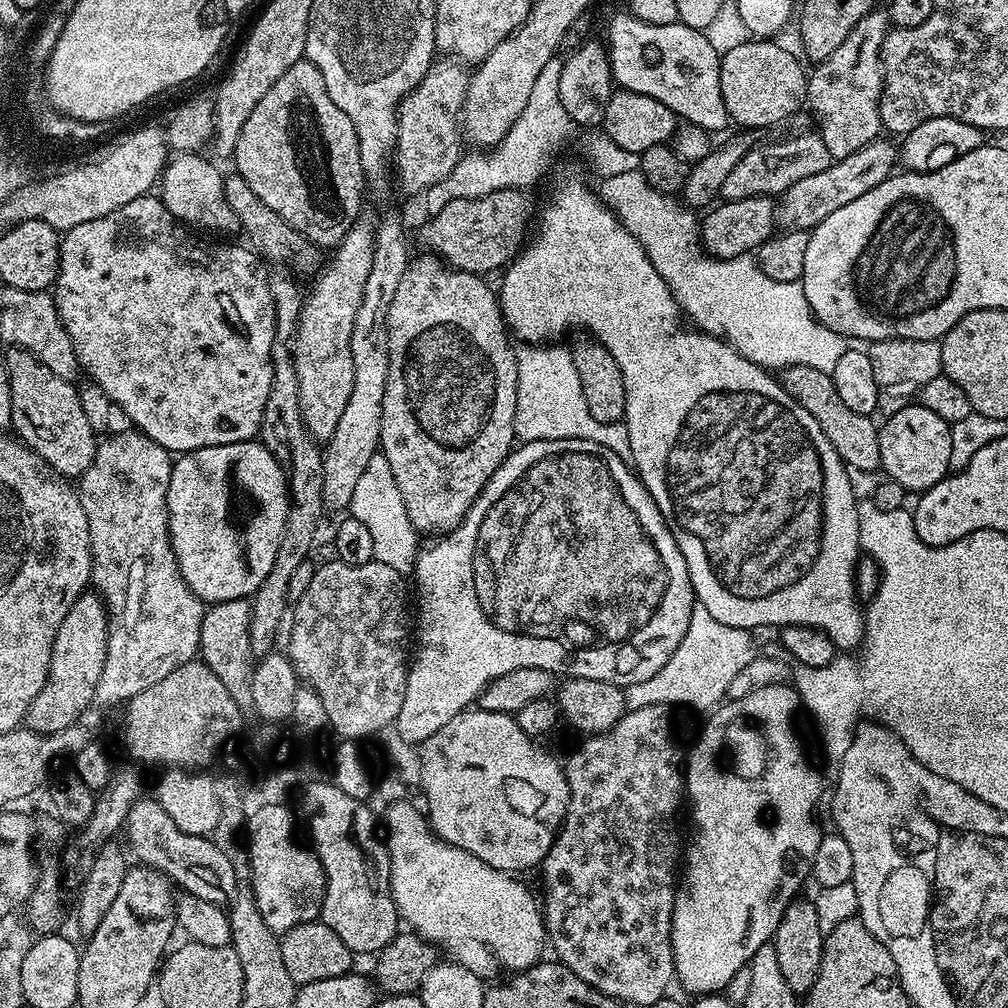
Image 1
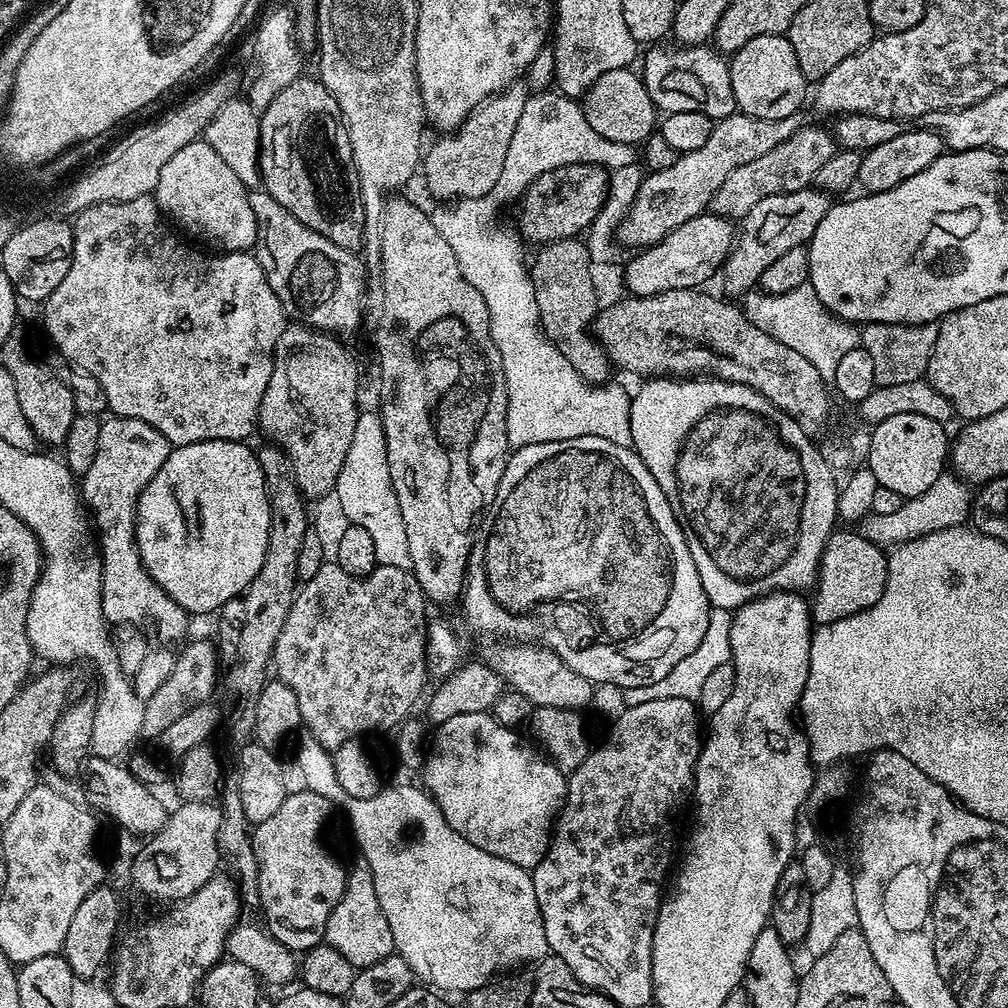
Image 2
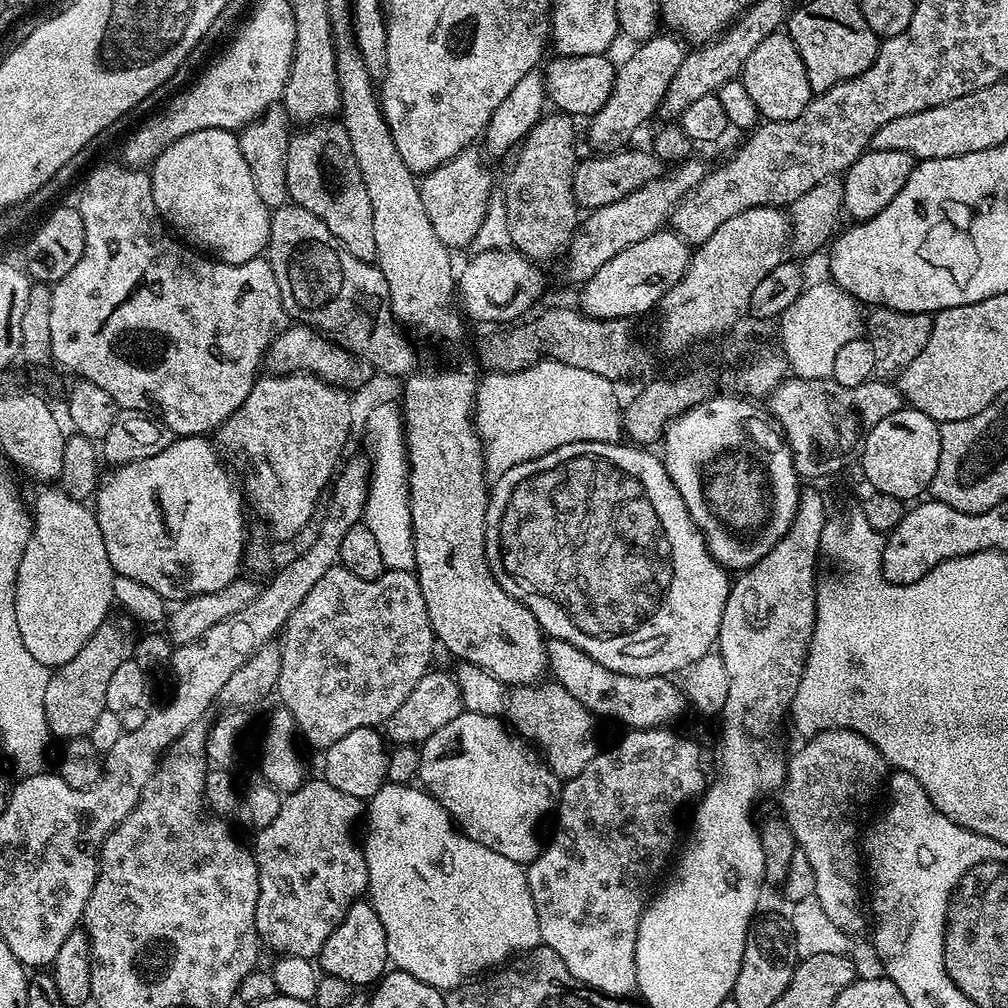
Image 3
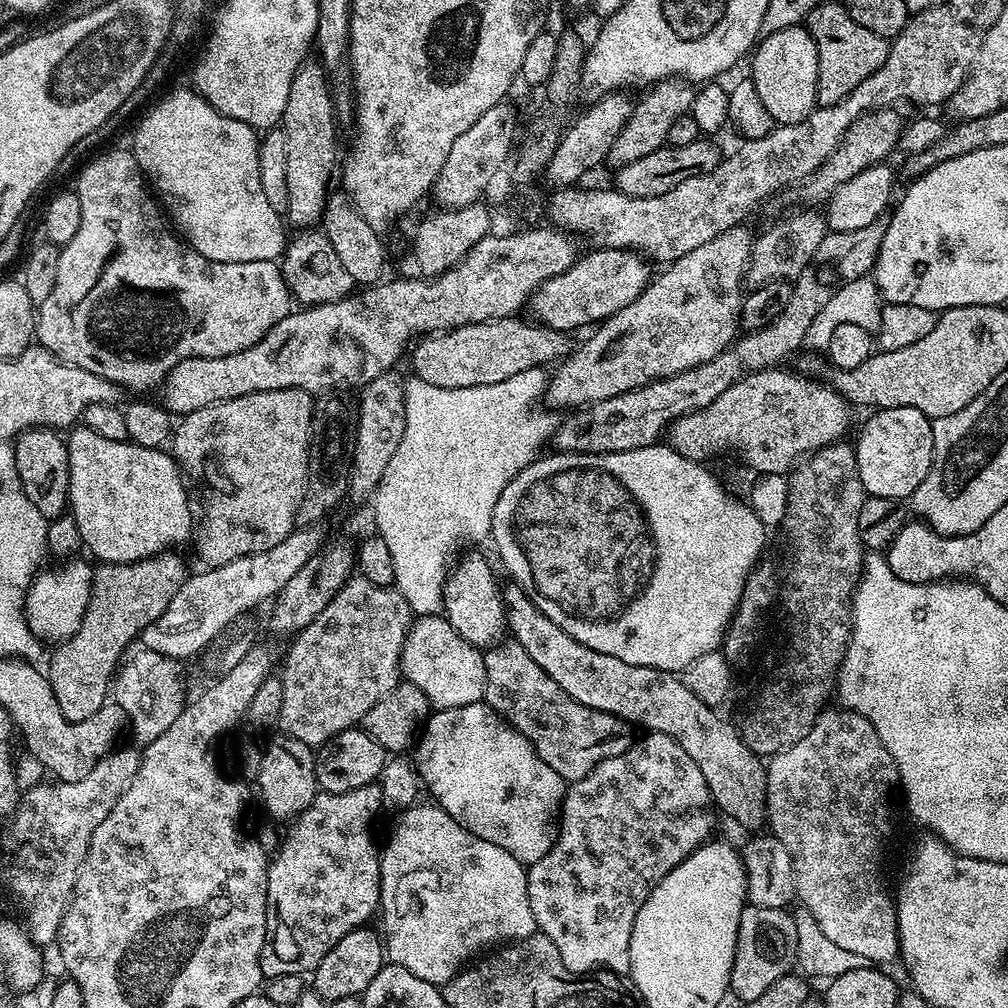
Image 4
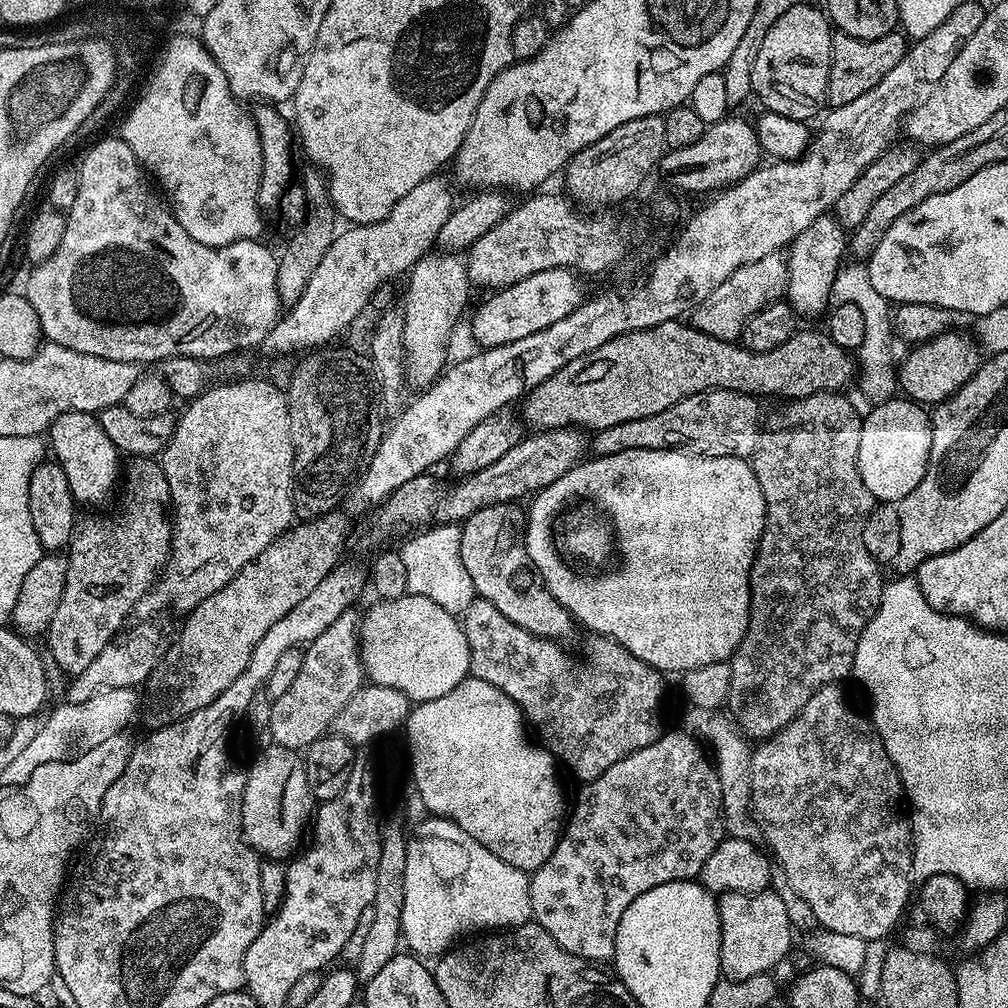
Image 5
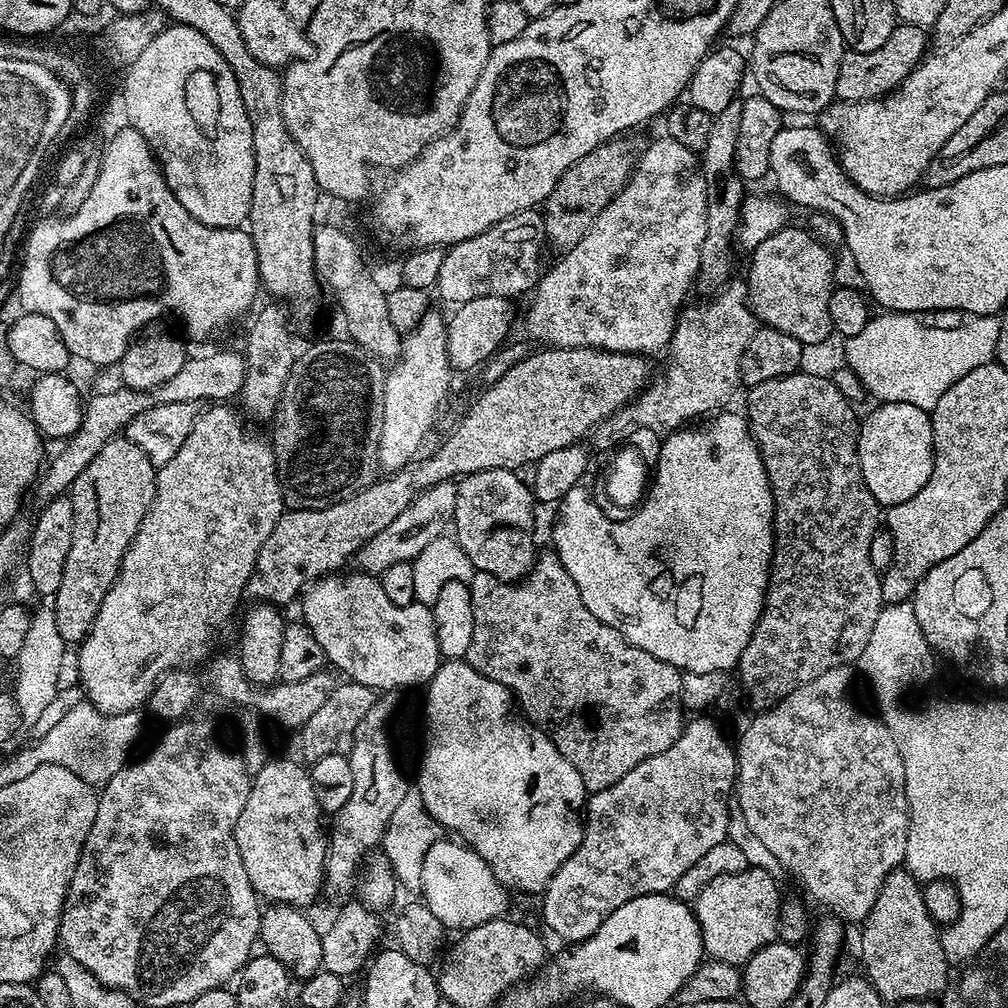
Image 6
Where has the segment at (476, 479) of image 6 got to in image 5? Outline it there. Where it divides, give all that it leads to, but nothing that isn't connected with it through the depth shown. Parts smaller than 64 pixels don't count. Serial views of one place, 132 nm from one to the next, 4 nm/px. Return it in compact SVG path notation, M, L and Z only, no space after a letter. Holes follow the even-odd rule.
M515 503L488 504L479 508L460 528L462 566L470 576L477 597L490 602L510 622L535 636L564 642L576 628L572 616L550 594L536 568L528 561L522 543L522 512Z

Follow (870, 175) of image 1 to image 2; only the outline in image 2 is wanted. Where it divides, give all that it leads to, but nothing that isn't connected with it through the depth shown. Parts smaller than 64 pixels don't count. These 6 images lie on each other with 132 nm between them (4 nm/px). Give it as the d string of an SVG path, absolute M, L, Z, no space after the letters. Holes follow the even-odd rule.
M815 186L794 190L790 194L774 194L770 198L762 198L762 202L758 202L758 206L754 206L754 210L750 210L750 214L746 214L743 220L739 221L738 239L732 246L732 253L724 262L722 277L724 276L724 288L729 292L727 295L740 298L751 293L759 285L762 270L766 270L766 266L770 266L770 262L774 262L782 254L786 254L786 250L794 250L794 246L807 245L818 230L818 222L822 222L822 218L826 218L829 207L829 193L822 192Z

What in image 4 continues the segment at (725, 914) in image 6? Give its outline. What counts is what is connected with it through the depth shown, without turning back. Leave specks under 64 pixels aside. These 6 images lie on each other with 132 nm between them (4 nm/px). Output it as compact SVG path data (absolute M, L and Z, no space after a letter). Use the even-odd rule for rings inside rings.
M746 906L738 922L738 942L734 950L734 966L728 987L731 995L747 1002L770 990L778 978L789 975L797 967L798 926L795 915L783 908Z

